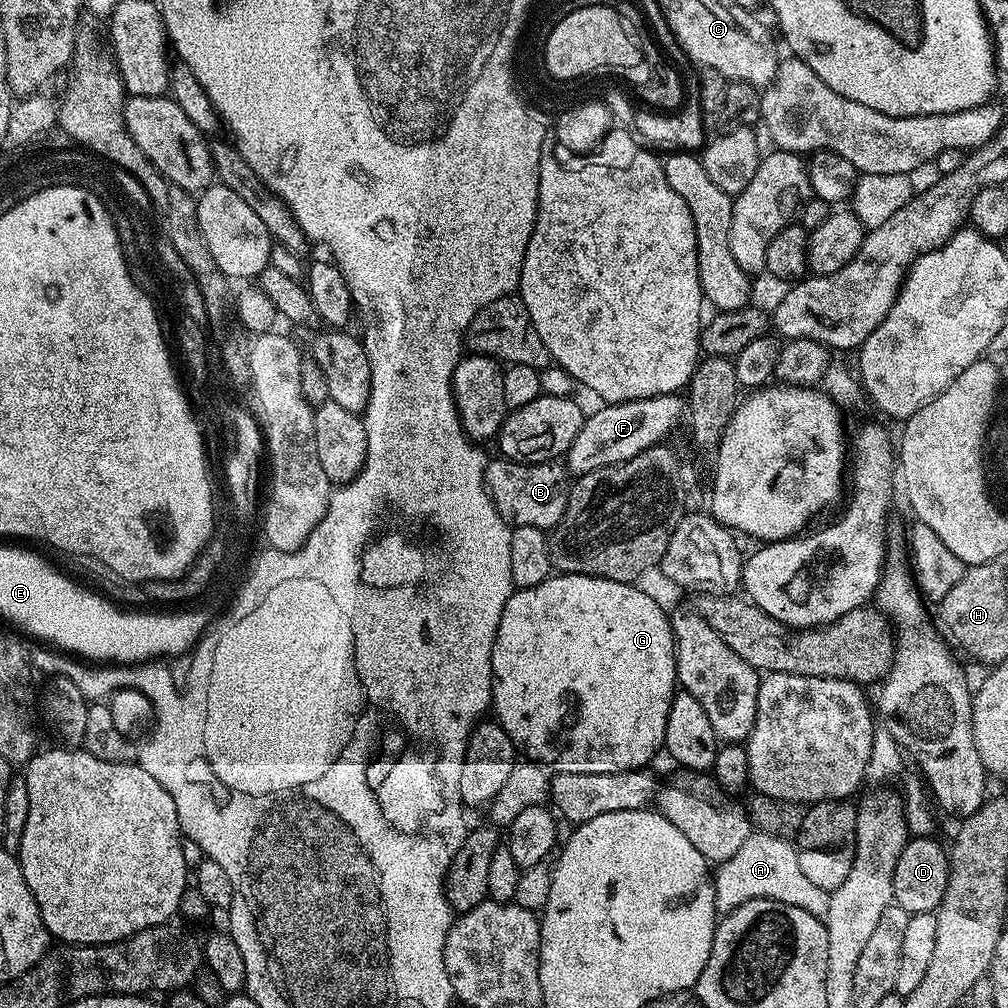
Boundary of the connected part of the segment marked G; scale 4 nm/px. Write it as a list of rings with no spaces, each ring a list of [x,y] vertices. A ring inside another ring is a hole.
[[[553,574],[548,579],[538,582],[538,586],[530,586],[529,588],[516,588],[512,596],[506,602],[506,606],[502,610],[502,618],[498,622],[498,634],[494,638],[494,646],[492,647],[492,701],[491,707],[496,710],[495,719],[504,727],[506,734],[511,738],[513,744],[527,759],[535,760],[537,764],[547,764],[549,768],[556,772],[569,772],[570,774],[614,774],[615,772],[625,772],[626,770],[634,770],[635,768],[643,768],[651,765],[651,760],[655,758],[656,751],[659,753],[664,747],[664,731],[666,730],[666,718],[670,714],[670,706],[672,698],[678,691],[678,681],[676,679],[676,647],[674,646],[674,638],[672,637],[672,622],[667,611],[660,609],[660,604],[652,596],[647,596],[642,589],[636,588],[635,583],[623,584],[622,582],[614,582],[606,578],[598,578],[597,576],[579,576],[578,574]]]

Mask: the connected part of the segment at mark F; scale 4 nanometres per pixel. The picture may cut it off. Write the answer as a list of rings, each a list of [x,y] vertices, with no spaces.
[[[679,395],[655,396],[654,398],[642,398],[631,400],[621,404],[604,404],[597,412],[589,411],[584,418],[584,424],[574,434],[574,442],[570,442],[566,453],[566,468],[573,477],[579,478],[590,474],[599,468],[614,466],[642,454],[642,450],[650,450],[657,445],[663,445],[668,439],[667,436],[675,430],[686,416],[686,404]]]

